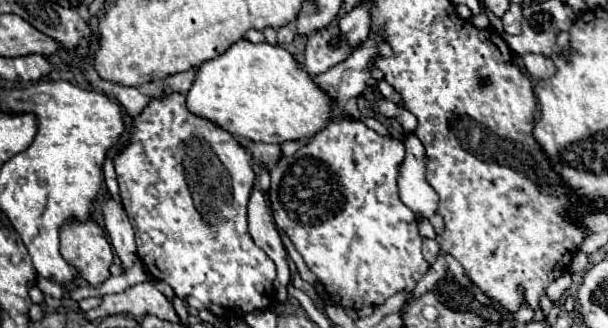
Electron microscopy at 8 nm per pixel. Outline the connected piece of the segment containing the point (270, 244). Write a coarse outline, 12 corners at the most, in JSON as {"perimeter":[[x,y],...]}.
{"perimeter":[[259,187],[249,195],[249,233],[277,265],[275,291],[291,279],[287,253]]}

